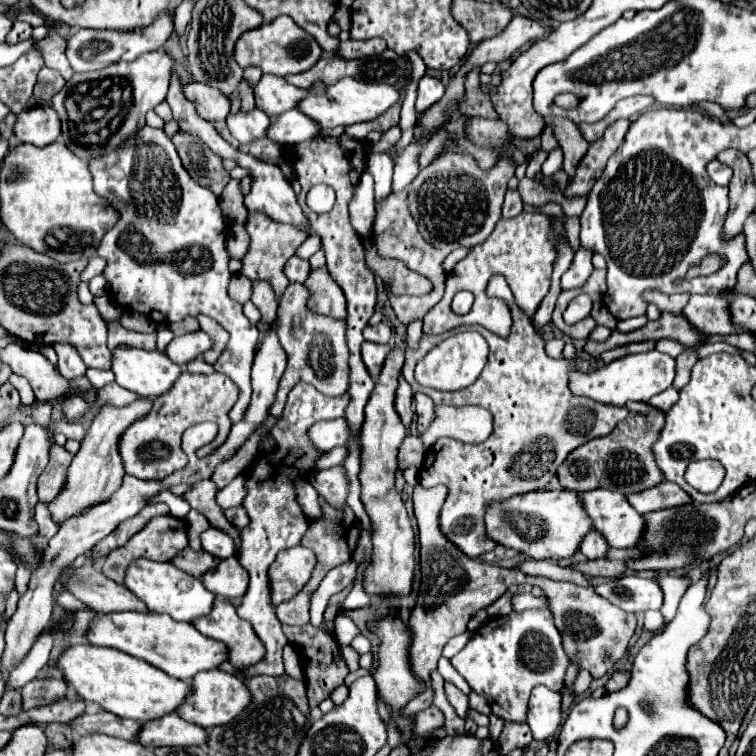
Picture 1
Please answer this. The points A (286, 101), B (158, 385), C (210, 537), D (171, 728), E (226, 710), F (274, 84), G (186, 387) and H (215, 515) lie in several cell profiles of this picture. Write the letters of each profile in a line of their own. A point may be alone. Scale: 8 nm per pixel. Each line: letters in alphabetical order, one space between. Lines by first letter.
A F
B
C
D
E
G
H

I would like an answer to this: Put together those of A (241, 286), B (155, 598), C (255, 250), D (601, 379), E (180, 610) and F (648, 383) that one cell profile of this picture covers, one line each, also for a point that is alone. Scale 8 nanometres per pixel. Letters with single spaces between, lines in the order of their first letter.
A
B E
C
D F

